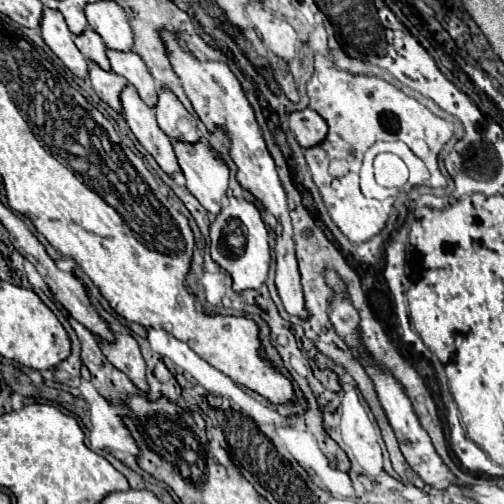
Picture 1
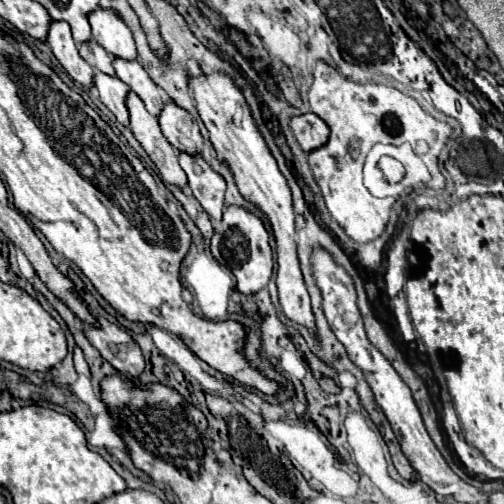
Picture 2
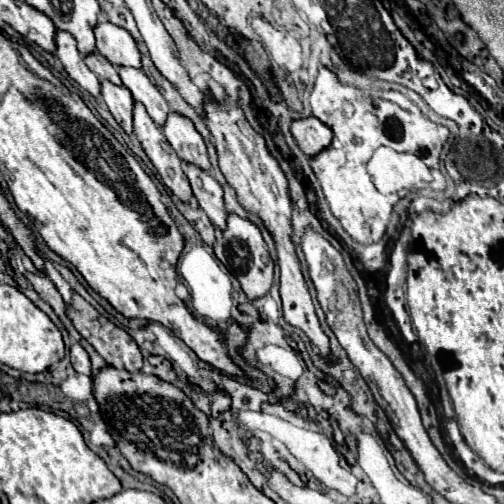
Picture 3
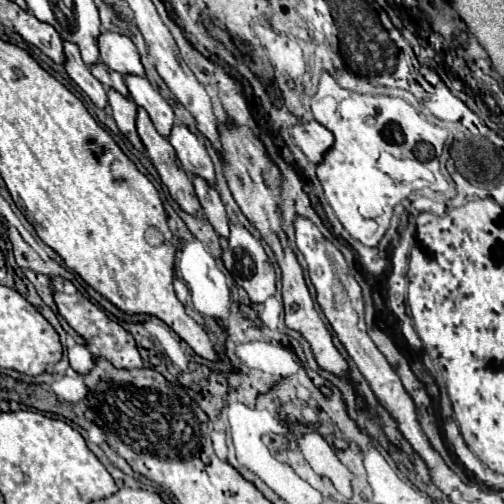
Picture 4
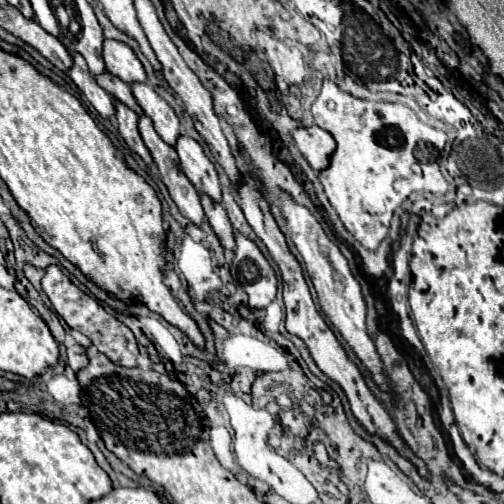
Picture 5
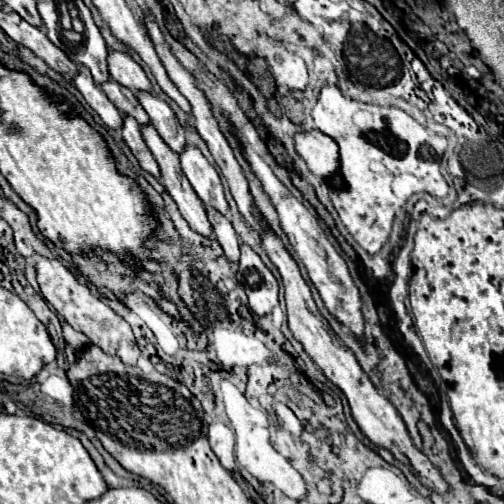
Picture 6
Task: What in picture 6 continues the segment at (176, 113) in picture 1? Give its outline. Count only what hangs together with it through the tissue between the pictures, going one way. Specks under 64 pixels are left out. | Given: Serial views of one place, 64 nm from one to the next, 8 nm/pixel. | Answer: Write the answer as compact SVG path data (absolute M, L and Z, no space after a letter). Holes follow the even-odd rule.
M186 146L184 152L180 154L180 162L182 162L184 176L190 180L192 188L198 194L198 198L202 200L202 204L206 208L214 208L220 214L228 216L230 208L224 198L220 176L214 170L214 166L202 156L202 152L196 146Z

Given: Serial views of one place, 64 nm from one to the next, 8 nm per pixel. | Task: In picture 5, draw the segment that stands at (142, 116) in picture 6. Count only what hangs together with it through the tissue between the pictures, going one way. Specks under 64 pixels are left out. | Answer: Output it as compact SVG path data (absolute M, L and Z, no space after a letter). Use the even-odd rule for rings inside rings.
M104 72L104 74L100 74L100 76L96 76L96 82L112 96L112 98L116 98L118 102L122 102L122 104L126 104L130 110L134 110L138 116L142 116L144 112L142 112L142 108L136 104L136 98L132 96L132 90L130 90L130 86L128 84L124 84L120 78L116 78L116 76L112 76L110 72Z

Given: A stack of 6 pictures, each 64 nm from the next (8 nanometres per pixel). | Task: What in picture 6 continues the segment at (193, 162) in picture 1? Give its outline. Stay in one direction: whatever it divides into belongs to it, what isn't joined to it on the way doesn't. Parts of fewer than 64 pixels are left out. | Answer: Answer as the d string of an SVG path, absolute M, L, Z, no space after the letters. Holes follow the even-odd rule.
M208 210L208 220L214 228L214 234L216 234L216 240L218 244L222 246L226 258L230 262L236 264L236 260L240 260L240 242L238 242L238 236L230 224L228 218L224 218L220 212L216 210Z

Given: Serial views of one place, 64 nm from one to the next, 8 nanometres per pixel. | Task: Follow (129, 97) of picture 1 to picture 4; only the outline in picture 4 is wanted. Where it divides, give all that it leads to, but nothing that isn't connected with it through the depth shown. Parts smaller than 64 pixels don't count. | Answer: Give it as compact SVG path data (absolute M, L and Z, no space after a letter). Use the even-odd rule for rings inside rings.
M138 108L136 128L140 134L140 140L146 148L146 154L150 156L154 168L160 174L160 180L166 184L170 196L180 204L184 212L190 216L196 216L200 212L200 202L194 192L194 184L188 178L188 174L180 168L180 162L176 160L176 152L172 152L172 144L164 136L160 136L146 114L144 108Z

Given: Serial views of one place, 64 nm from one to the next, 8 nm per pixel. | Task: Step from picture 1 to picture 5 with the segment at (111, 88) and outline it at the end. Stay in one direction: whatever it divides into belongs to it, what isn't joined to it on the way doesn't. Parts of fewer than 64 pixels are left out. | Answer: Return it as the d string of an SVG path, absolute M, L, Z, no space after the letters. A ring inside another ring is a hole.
M116 102L116 120L118 120L118 132L120 136L124 138L124 142L130 146L130 150L134 150L142 160L144 164L150 168L154 162L152 162L152 156L148 152L148 148L144 146L142 138L140 138L140 132L138 132L138 116L126 108L124 104Z

